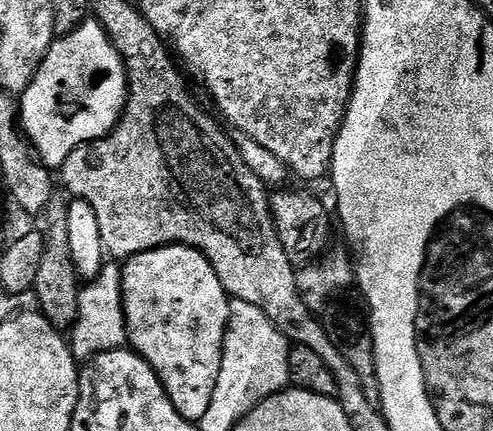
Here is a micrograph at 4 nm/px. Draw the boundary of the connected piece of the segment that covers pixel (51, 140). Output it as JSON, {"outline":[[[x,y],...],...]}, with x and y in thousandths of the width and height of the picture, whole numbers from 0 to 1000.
{"outline":[[[193,42],[158,58],[148,74],[108,93],[89,137],[81,142],[59,200],[37,232],[37,288],[81,378],[101,394],[120,392],[134,367],[166,334],[209,325],[225,306],[260,223],[260,174],[215,70]]]}

